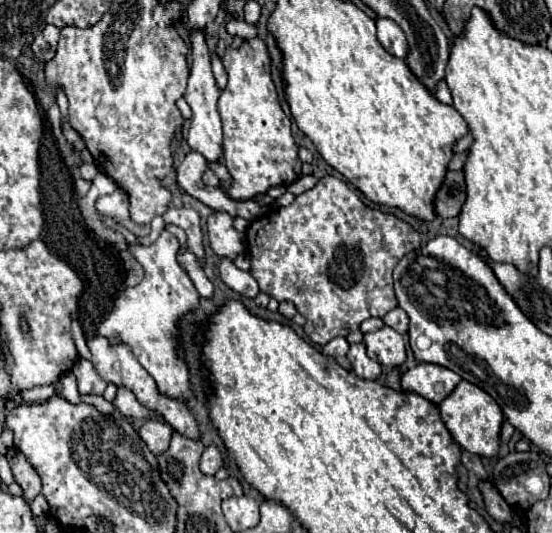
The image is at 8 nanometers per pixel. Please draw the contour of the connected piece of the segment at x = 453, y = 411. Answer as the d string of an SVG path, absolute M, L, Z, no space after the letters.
M460 381L458 387L440 403L440 417L448 427L452 439L466 451L476 453L480 457L494 457L498 453L500 441L500 427L504 421L500 405L480 387Z

